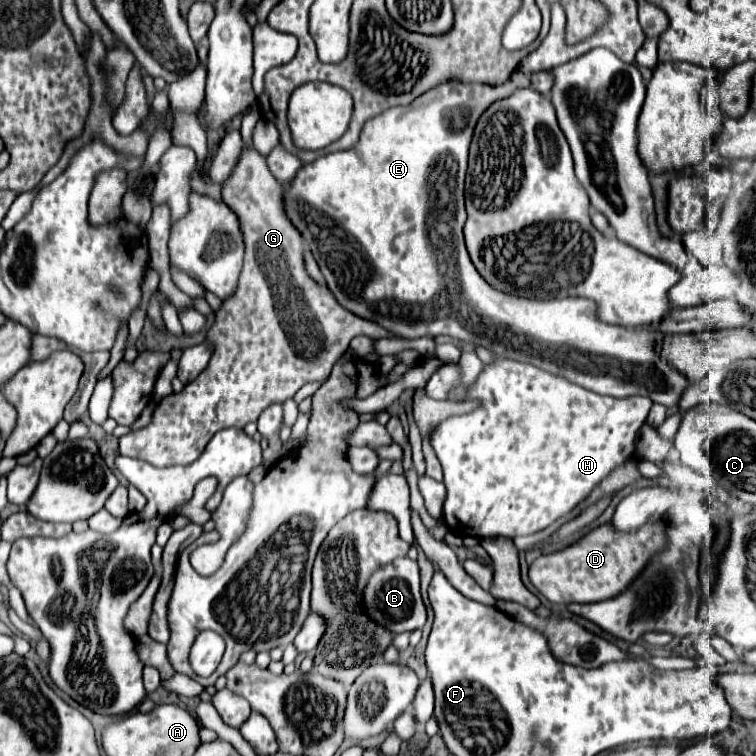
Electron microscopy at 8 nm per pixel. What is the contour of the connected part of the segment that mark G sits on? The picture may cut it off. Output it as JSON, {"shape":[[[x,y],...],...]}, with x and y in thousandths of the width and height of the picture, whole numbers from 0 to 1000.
{"shape":[[[321,198],[316,217],[308,230],[295,241],[295,265],[311,280],[324,320],[324,352],[316,368],[313,386],[300,394],[284,418],[274,447],[284,455],[276,484],[250,505],[242,519],[218,524],[202,545],[200,558],[173,574],[157,579],[157,601],[184,606],[200,616],[247,616],[258,611],[271,595],[274,585],[284,571],[295,566],[321,566],[329,558],[340,558],[343,548],[364,534],[385,526],[406,505],[430,505],[438,495],[440,481],[462,460],[470,444],[488,447],[520,447],[493,426],[483,426],[470,415],[462,415],[440,389],[419,376],[403,357],[403,317],[388,299],[377,280],[374,249],[366,243],[351,217],[351,206],[340,198]]]}

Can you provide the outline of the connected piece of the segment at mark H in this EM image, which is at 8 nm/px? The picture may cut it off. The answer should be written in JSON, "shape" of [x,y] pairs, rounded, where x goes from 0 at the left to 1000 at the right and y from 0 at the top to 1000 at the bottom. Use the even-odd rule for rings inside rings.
{"shape":[[[652,471],[652,479],[642,481],[615,519],[612,529],[631,529],[634,537],[618,548],[581,558],[567,574],[591,643],[586,685],[591,698],[610,712],[697,709],[721,701],[734,688],[758,677],[813,619],[840,603],[845,566],[864,537],[853,524],[824,529],[795,524],[745,497],[663,471]]]}

